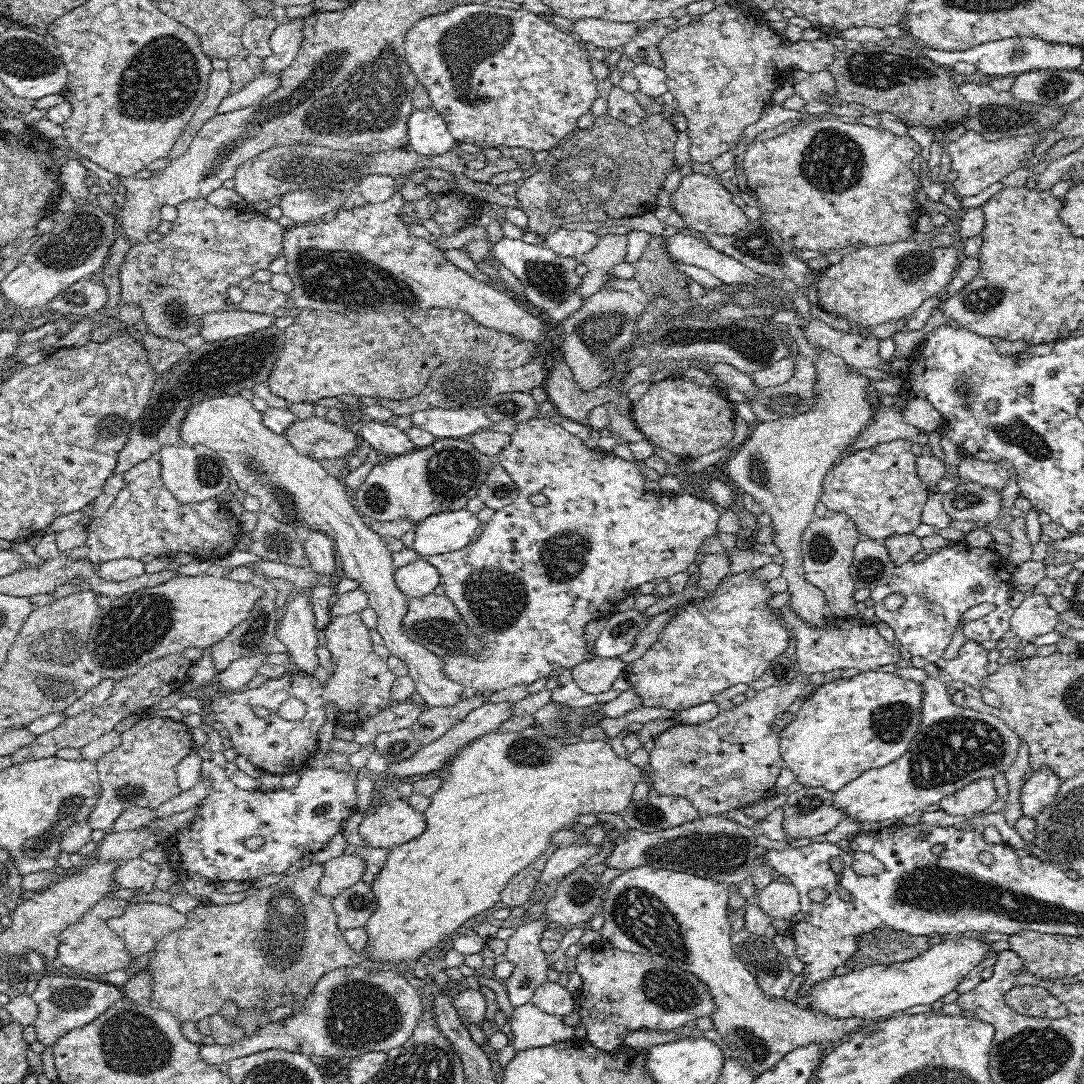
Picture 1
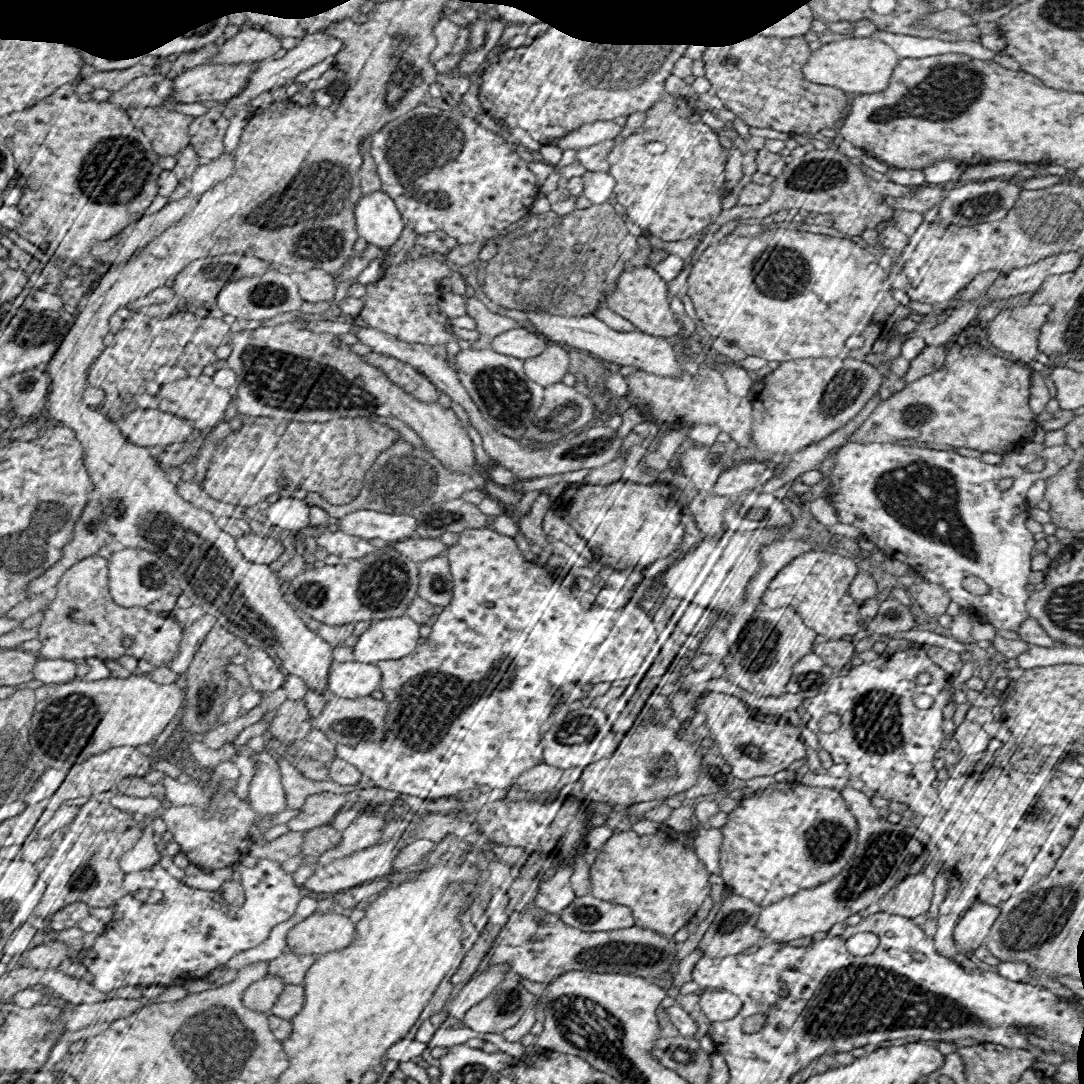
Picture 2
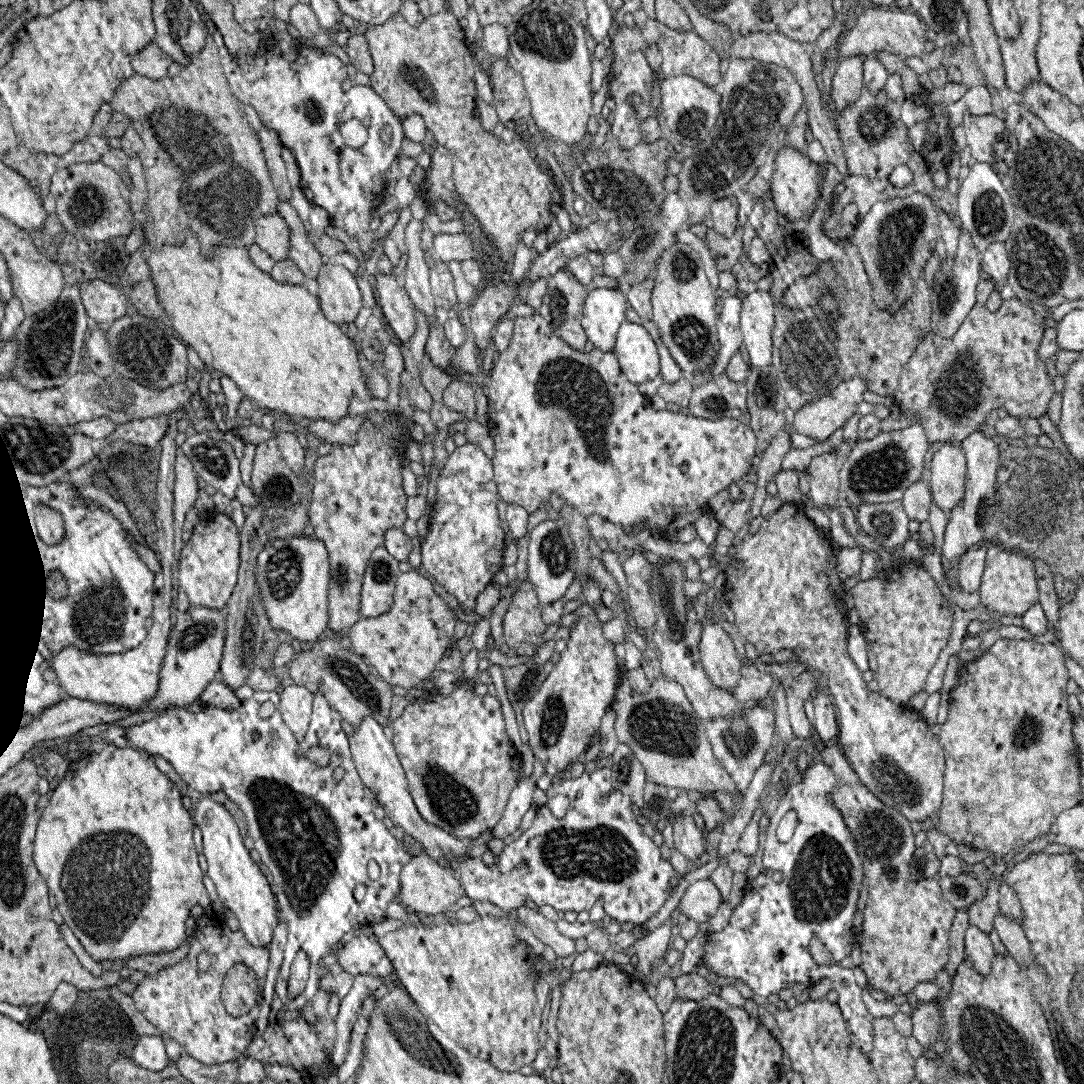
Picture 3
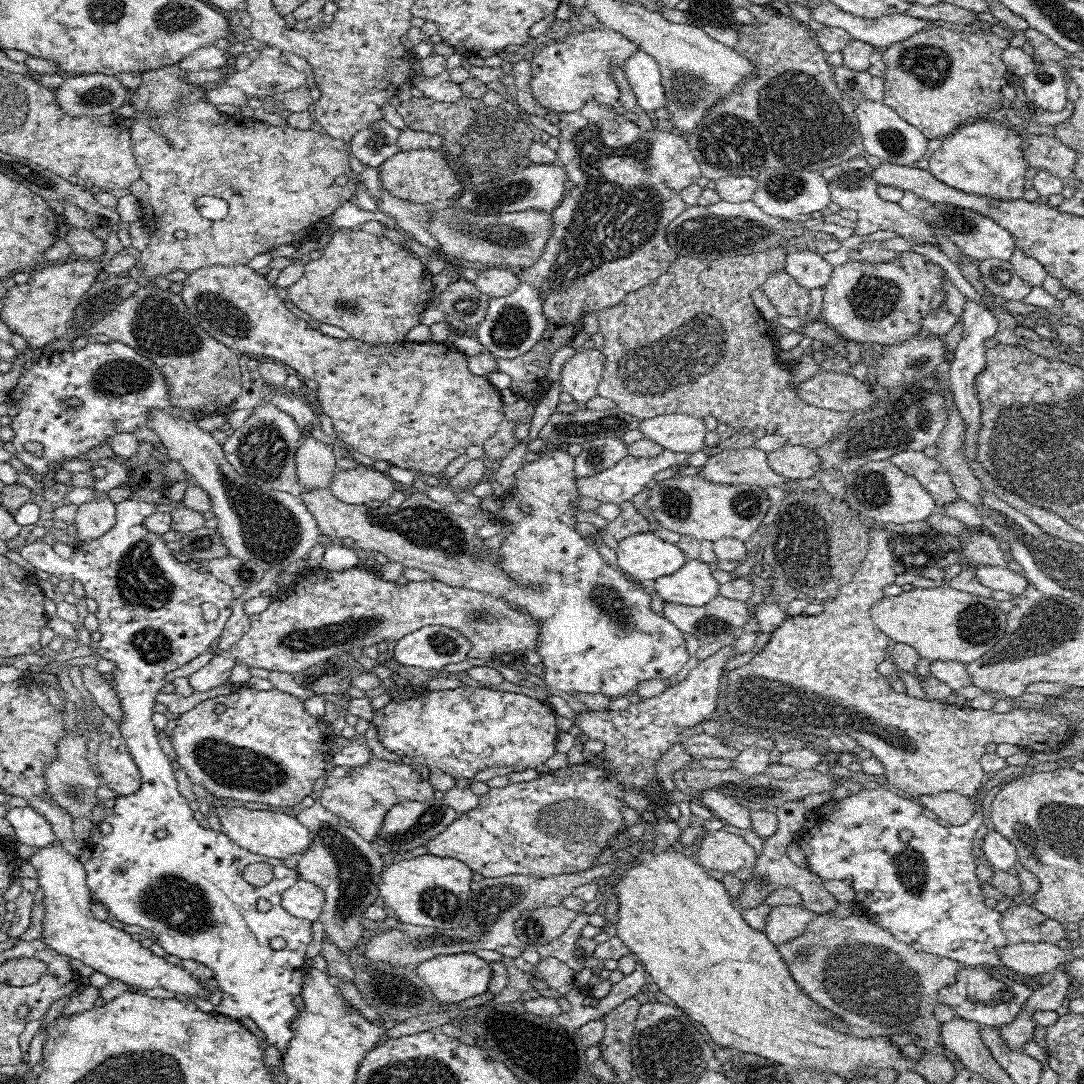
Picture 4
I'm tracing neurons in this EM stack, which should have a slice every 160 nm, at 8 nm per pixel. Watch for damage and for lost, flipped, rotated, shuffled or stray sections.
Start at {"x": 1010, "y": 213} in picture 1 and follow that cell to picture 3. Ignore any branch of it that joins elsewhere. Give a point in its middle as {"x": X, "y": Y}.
{"x": 904, "y": 928}

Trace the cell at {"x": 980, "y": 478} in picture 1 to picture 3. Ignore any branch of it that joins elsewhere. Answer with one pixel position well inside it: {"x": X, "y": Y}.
{"x": 699, "y": 900}

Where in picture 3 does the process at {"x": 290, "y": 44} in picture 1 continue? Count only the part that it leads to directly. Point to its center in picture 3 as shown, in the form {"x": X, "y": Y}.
{"x": 1064, "y": 118}

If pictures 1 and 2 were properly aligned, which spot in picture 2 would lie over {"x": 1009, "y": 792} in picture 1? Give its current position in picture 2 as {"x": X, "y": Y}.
{"x": 949, "y": 901}

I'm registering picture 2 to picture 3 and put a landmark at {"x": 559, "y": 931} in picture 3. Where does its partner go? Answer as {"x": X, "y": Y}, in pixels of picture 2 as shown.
{"x": 955, "y": 753}

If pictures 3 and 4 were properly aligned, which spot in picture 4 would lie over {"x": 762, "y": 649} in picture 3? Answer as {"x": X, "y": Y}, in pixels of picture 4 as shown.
{"x": 345, "y": 432}

